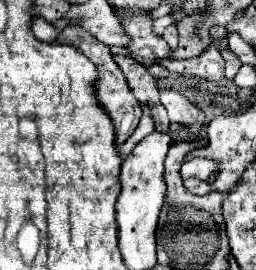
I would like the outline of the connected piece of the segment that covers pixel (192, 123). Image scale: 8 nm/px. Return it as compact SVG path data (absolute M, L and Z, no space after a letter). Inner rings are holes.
M160 90L160 102L168 110L170 122L182 124L192 138L202 136L204 124L208 124L204 110L190 104L188 98L176 90Z

